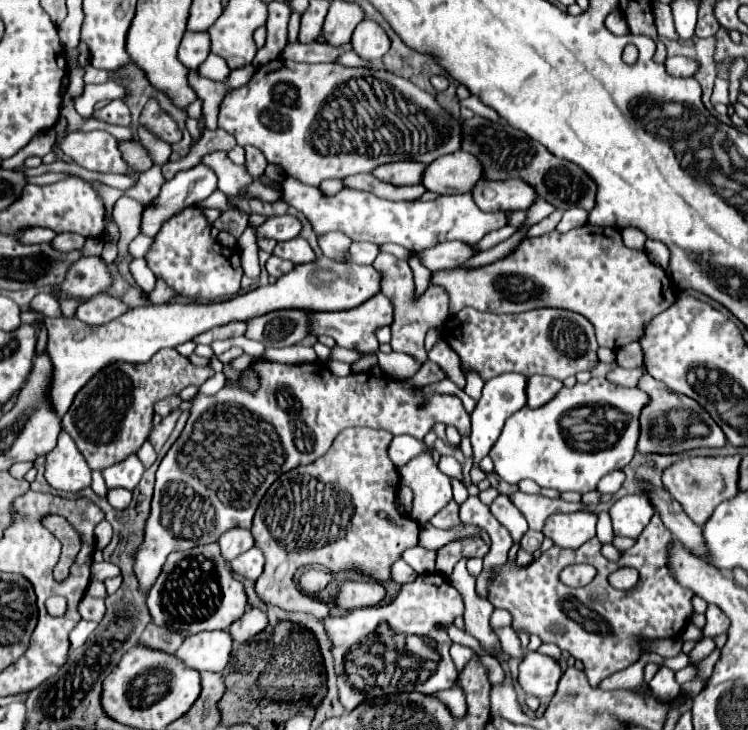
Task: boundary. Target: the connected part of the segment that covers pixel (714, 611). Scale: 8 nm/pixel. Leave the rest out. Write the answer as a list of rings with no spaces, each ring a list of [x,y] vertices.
[[[708,605],[708,611],[705,612],[706,624],[702,629],[702,637],[710,637],[714,639],[716,635],[726,633],[730,621],[726,621],[726,615],[716,607],[716,605]]]

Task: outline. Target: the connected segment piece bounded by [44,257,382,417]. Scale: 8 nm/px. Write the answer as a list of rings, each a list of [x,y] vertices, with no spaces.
[[[326,257],[310,263],[296,265],[290,273],[272,285],[258,287],[244,295],[218,303],[170,303],[170,305],[144,305],[130,309],[122,317],[106,325],[88,325],[76,317],[46,317],[48,327],[48,355],[54,367],[50,397],[54,411],[62,417],[72,405],[76,393],[106,365],[112,363],[146,363],[154,353],[166,347],[178,347],[192,337],[228,325],[232,321],[248,321],[274,309],[314,309],[314,311],[344,311],[354,309],[380,293],[382,275],[372,265],[356,265],[352,261],[332,261]]]

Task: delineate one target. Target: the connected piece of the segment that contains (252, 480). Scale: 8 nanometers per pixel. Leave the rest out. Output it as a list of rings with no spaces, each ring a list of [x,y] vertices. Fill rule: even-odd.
[[[234,347],[218,356],[224,363],[224,387],[216,395],[194,395],[190,399],[192,407],[186,427],[158,467],[146,537],[136,551],[134,563],[144,591],[150,591],[172,551],[218,541],[232,525],[250,529],[256,507],[268,487],[280,477],[280,469],[286,473],[298,465],[316,461],[346,427],[384,429],[392,435],[406,433],[420,441],[434,423],[454,425],[462,435],[470,433],[470,415],[466,415],[458,397],[440,393],[424,397],[420,387],[392,375],[350,373],[336,377],[318,361],[294,365],[254,363],[250,369],[258,377],[260,387],[250,393],[238,383],[242,371],[230,367],[230,361],[243,353]],[[298,421],[300,451],[294,443],[294,427]],[[216,493],[232,493],[232,505],[218,501]],[[196,497],[198,505],[192,507]]]

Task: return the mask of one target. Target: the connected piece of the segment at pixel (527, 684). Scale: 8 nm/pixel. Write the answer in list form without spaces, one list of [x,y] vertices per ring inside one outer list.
[[[534,651],[522,659],[518,683],[528,695],[542,699],[542,697],[552,697],[556,693],[560,677],[562,677],[560,663],[552,657]]]

